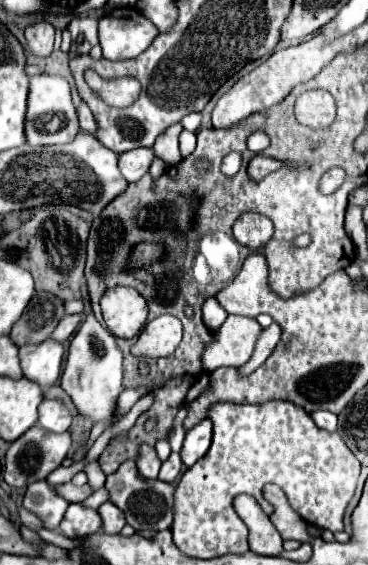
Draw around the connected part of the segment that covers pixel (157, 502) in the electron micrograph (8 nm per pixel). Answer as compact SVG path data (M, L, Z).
M134 460L122 462L120 468L106 478L106 488L110 490L110 500L126 514L126 520L134 530L140 532L140 530L156 530L160 526L164 528L170 526L174 486L162 480L144 480L136 470Z

